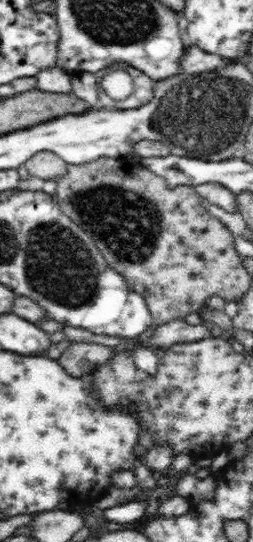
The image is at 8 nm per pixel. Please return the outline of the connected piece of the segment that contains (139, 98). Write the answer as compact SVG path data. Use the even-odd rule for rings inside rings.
M115 61L111 65L107 65L105 69L100 69L94 73L97 79L97 91L100 93L100 102L102 106L105 106L108 110L126 110L139 107L146 101L149 101L153 97L153 78L149 77L146 73L139 71L139 69L129 65L126 61ZM115 70L125 70L133 76L136 80L136 91L133 95L130 95L125 100L111 101L103 96L103 88L100 82L106 76L108 72Z

